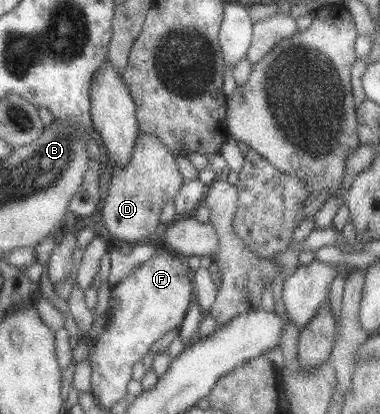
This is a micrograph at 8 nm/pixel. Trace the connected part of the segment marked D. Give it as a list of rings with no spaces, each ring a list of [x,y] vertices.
[[[139,133],[136,137],[131,157],[126,166],[112,166],[108,195],[102,202],[100,216],[104,228],[118,240],[144,242],[159,224],[160,208],[175,197],[176,191],[184,180],[171,153],[157,138]]]

